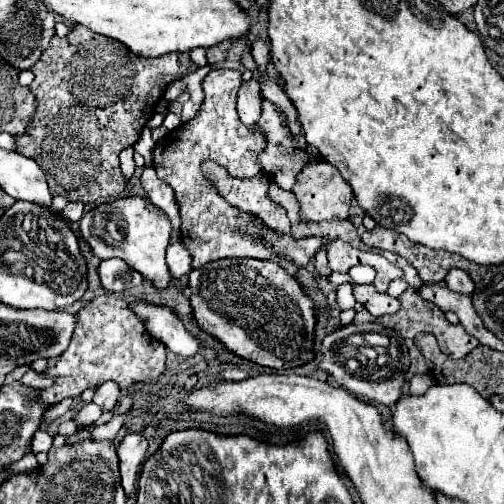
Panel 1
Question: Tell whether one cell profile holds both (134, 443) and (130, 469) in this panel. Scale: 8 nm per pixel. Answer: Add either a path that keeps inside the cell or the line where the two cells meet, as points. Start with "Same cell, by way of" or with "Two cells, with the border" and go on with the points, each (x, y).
Same cell, by way of (131, 456)

